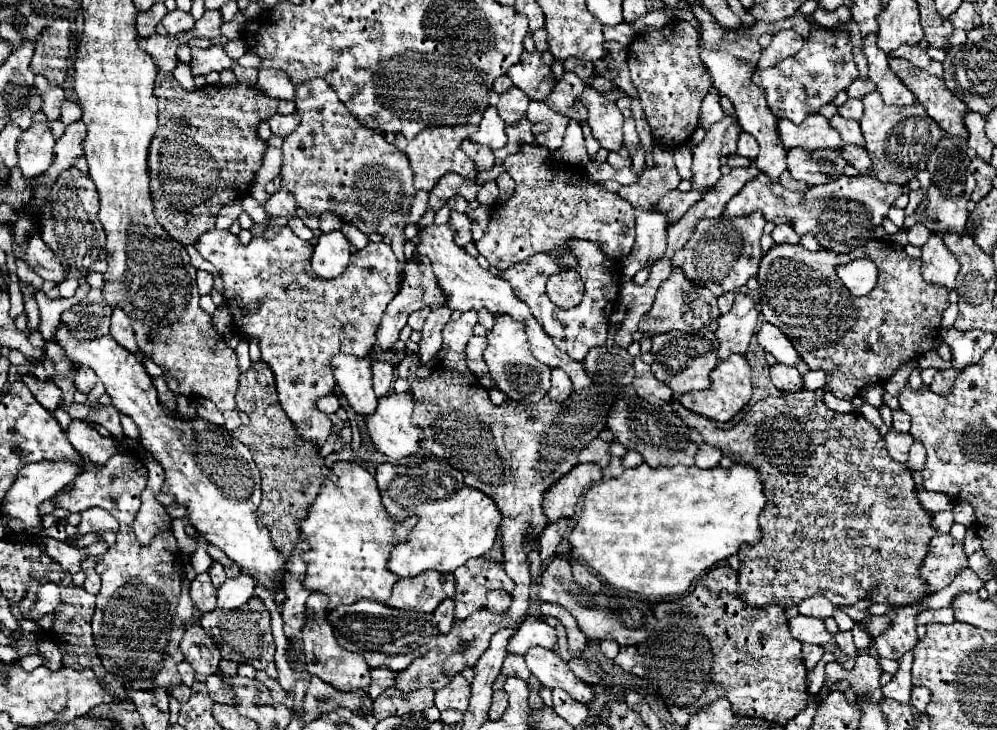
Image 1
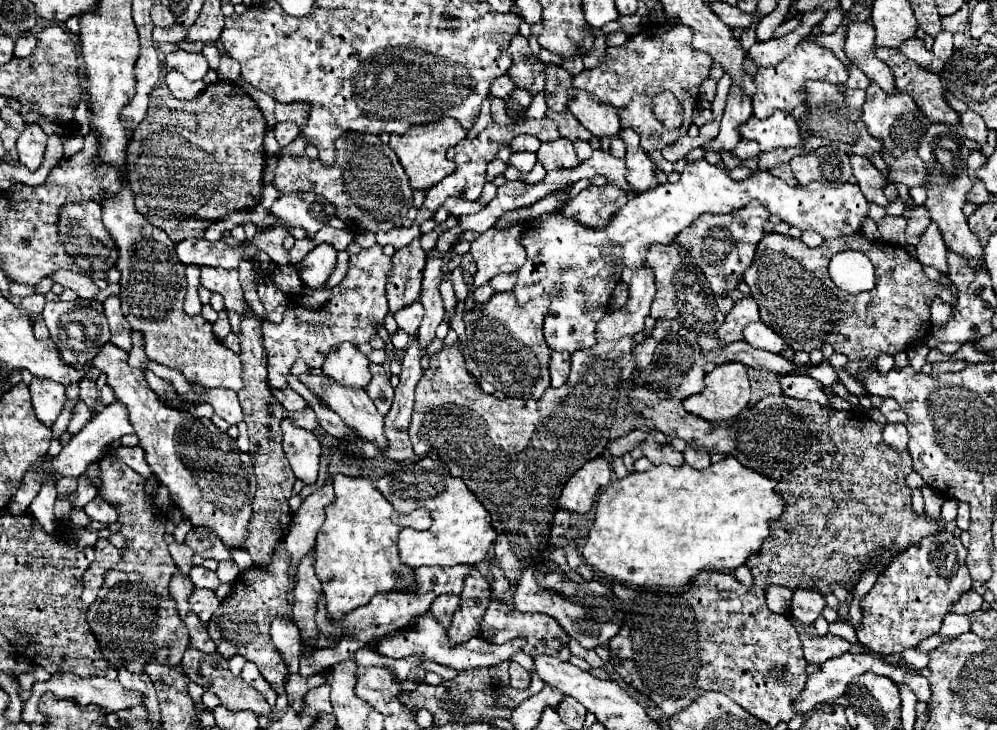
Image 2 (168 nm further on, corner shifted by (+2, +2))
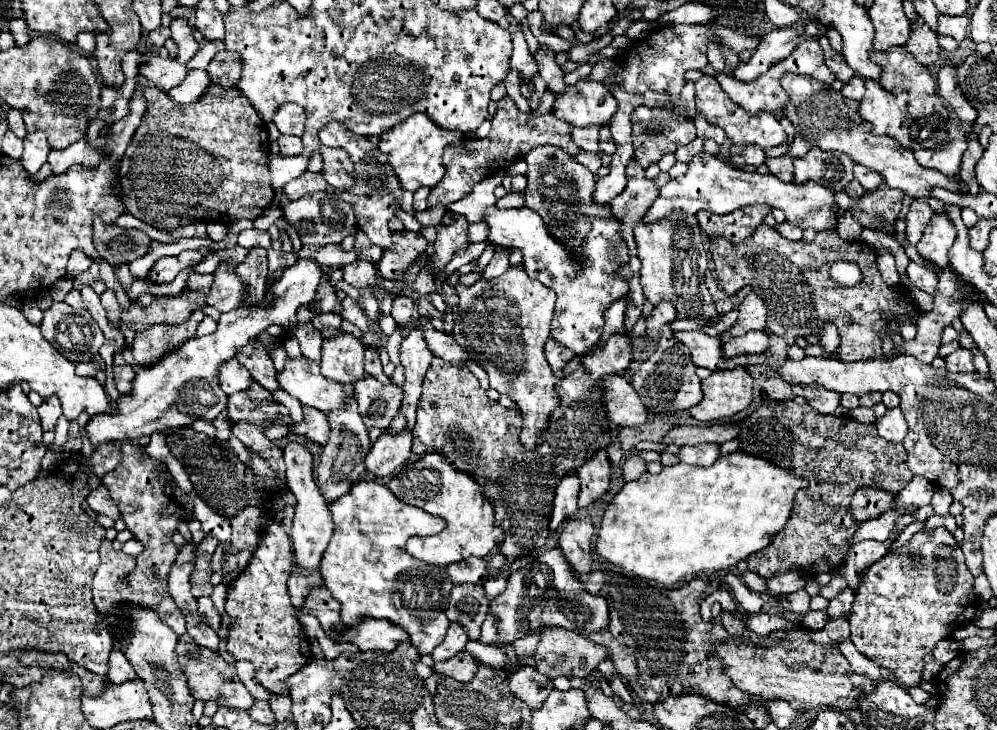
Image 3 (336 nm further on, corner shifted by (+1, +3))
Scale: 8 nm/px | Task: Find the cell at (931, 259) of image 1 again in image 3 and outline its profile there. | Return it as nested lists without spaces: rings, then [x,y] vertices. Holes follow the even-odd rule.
[[[934,214],[930,224],[926,226],[922,240],[916,244],[922,258],[930,260],[938,268],[948,266],[948,250],[956,240],[956,228],[944,214]]]

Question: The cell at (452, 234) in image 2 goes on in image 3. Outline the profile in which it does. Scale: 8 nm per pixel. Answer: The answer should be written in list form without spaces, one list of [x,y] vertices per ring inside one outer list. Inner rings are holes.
[[[474,222],[468,228],[468,236],[472,242],[484,242],[488,238],[488,228],[484,222]]]

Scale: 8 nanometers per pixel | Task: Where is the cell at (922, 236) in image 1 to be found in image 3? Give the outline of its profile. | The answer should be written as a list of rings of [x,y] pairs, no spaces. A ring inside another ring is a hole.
[[[912,200],[908,214],[906,214],[906,238],[910,244],[918,244],[926,224],[930,222],[932,216],[934,216],[934,212],[926,200]]]

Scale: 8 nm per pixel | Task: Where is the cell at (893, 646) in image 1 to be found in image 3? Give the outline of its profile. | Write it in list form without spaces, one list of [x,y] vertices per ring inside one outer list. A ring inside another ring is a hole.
[[[946,528],[920,530],[904,546],[874,562],[864,574],[864,580],[856,590],[856,598],[848,616],[850,640],[860,650],[860,654],[864,654],[868,660],[874,660],[880,668],[890,670],[902,682],[902,688],[920,686],[924,668],[922,658],[930,654],[940,640],[950,638],[960,624],[974,620],[980,602],[972,586],[974,576],[966,568],[962,550],[954,536]]]

